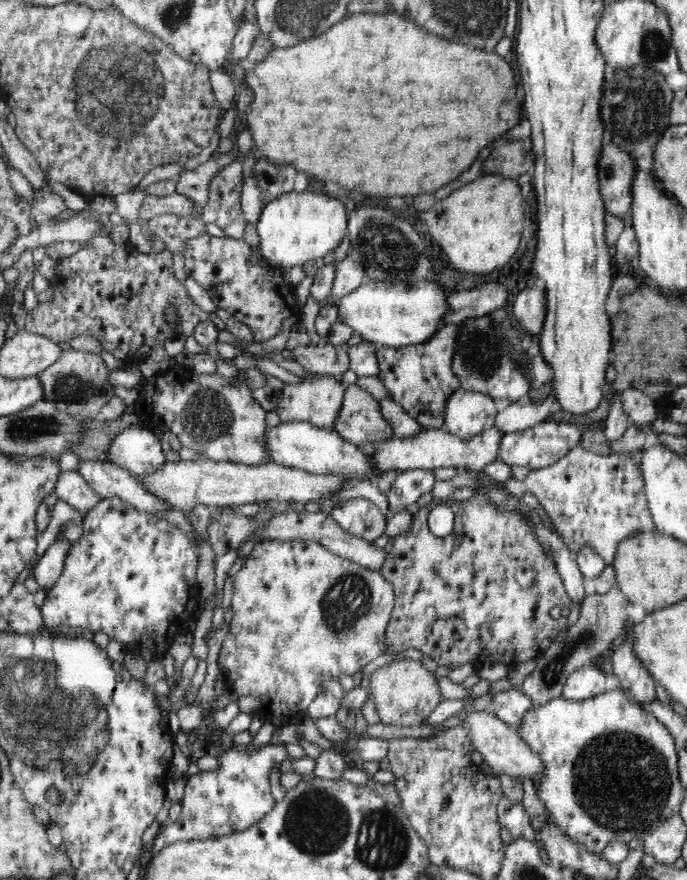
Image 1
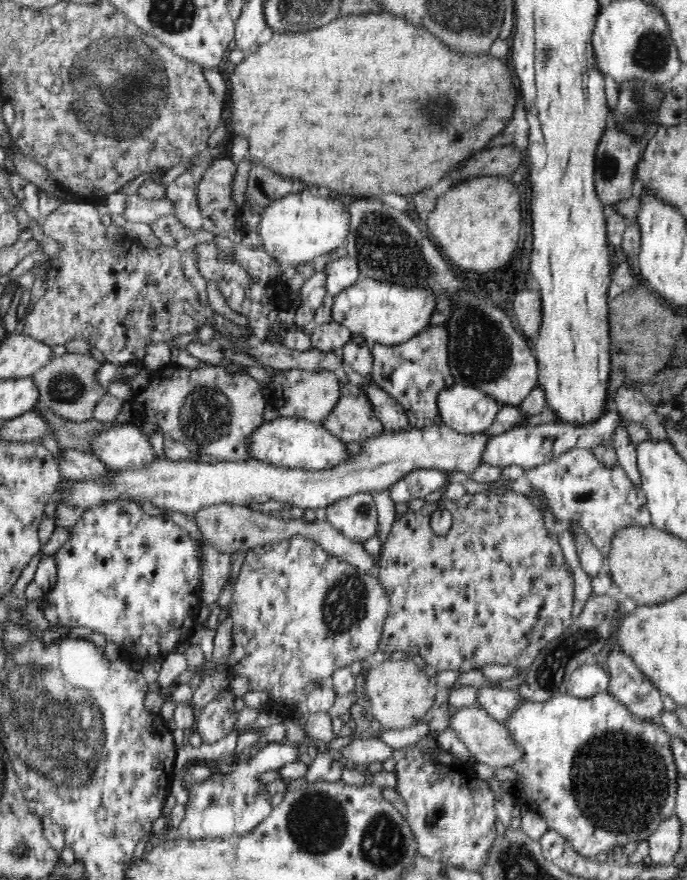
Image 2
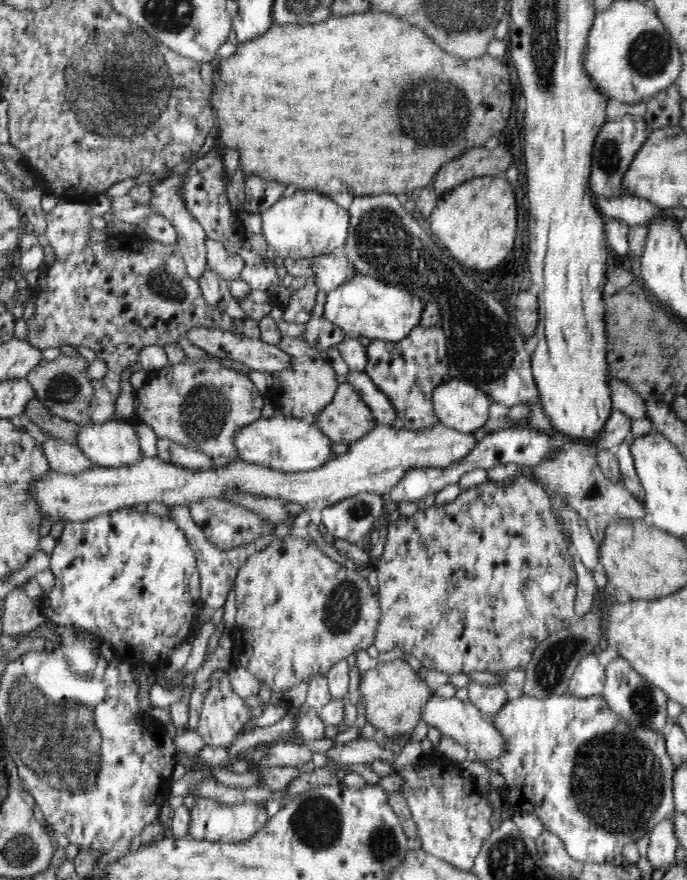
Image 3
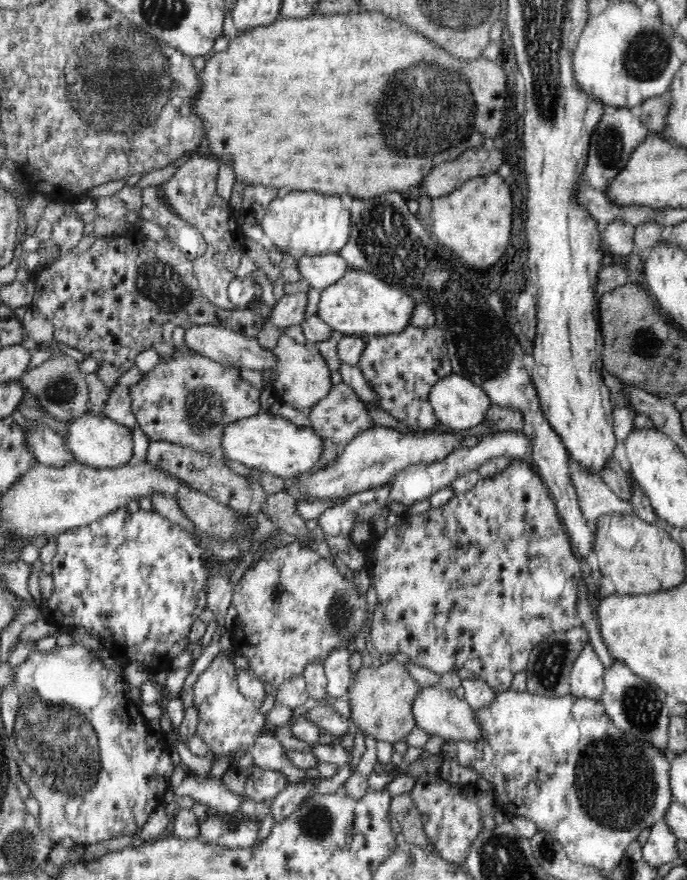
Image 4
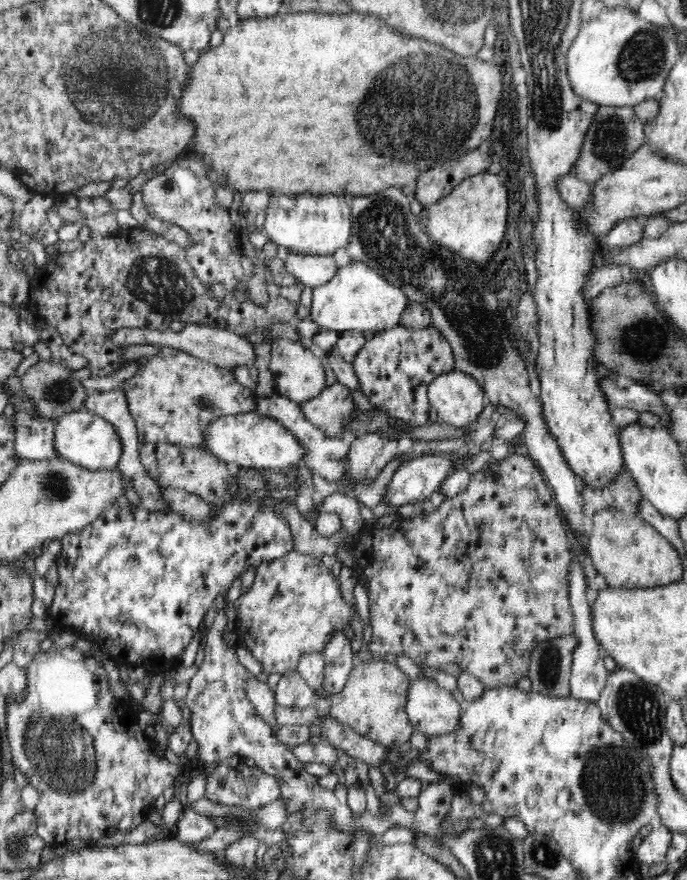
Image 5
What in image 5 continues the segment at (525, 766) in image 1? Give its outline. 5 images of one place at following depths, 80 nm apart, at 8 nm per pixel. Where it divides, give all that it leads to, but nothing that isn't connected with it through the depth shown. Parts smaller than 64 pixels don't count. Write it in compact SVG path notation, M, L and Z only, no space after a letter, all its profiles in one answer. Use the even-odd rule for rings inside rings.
M425 676L410 680L406 694L406 714L418 732L427 736L454 732L462 716L462 705L452 693Z

